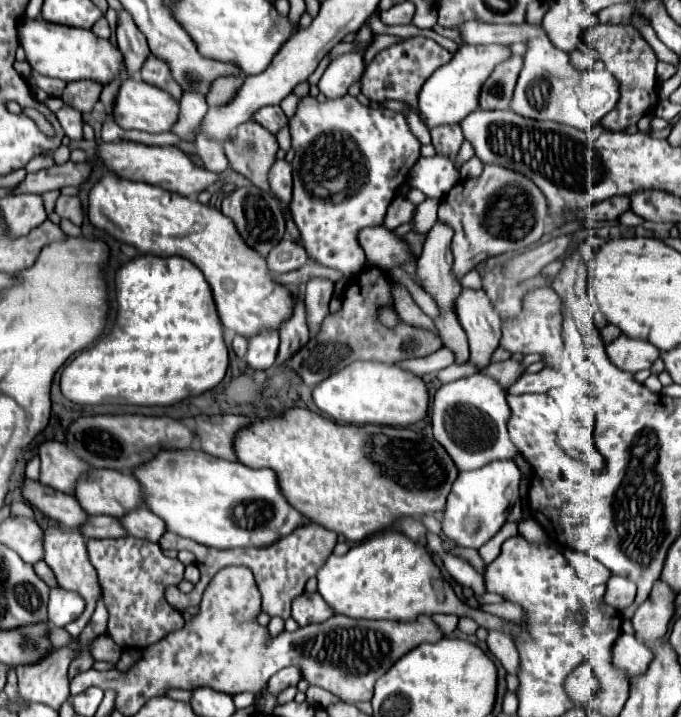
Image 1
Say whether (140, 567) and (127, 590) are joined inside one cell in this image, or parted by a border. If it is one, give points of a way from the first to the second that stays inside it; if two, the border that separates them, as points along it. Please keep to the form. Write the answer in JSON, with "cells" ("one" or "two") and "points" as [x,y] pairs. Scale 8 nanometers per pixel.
{"cells":"one","points":[[127,588]]}

